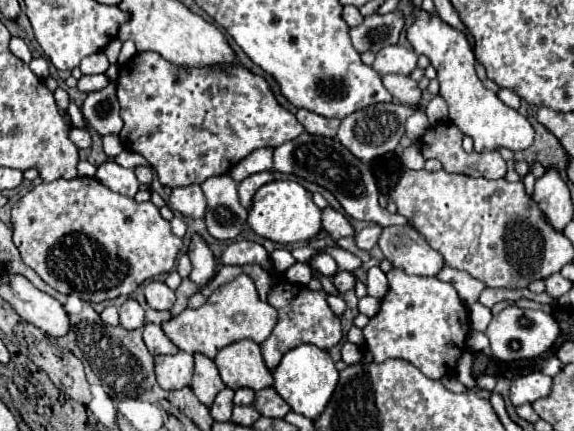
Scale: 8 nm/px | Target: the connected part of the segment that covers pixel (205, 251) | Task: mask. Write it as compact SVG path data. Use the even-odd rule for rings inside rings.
M193 235L191 237L191 245L187 251L191 263L193 263L193 271L191 271L191 279L197 285L207 283L207 279L213 277L215 267L217 267L217 259L213 255L213 251L209 249L209 245L205 243L205 239L201 235Z

